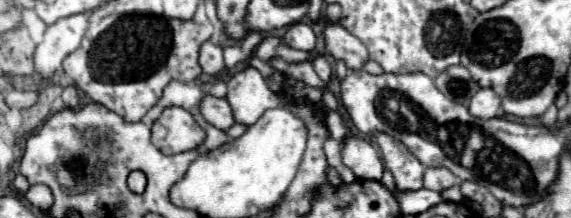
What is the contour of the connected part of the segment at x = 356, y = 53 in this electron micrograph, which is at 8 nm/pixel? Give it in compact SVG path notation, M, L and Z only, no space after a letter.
M324 17L324 41L326 41L326 51L334 59L346 61L348 69L362 69L362 63L368 61L366 47L340 23L334 23L328 17Z

